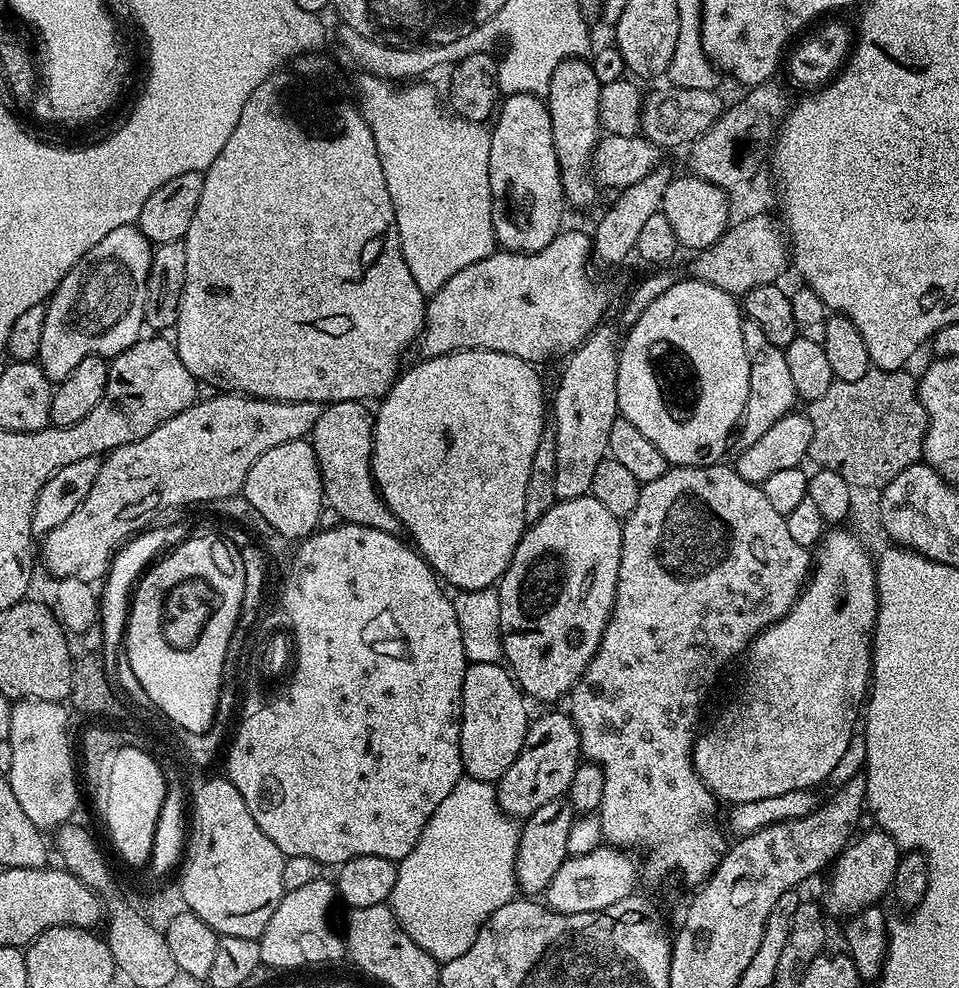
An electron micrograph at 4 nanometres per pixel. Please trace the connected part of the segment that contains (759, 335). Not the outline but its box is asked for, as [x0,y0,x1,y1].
[738,319,798,449]

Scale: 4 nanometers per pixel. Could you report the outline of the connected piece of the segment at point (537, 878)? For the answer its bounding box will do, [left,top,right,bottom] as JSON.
[516,798,574,898]

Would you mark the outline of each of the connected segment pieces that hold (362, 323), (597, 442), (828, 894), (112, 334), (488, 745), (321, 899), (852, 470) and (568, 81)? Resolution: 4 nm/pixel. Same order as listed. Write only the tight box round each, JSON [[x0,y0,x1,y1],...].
[[174,128,426,406],[550,322,618,500],[820,828,902,920],[38,224,154,382],[460,663,530,782],[260,878,346,968],[807,367,928,490],[546,58,602,204]]

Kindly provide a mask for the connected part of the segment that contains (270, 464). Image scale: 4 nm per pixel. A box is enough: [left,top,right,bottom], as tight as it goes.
[242,439,326,542]

